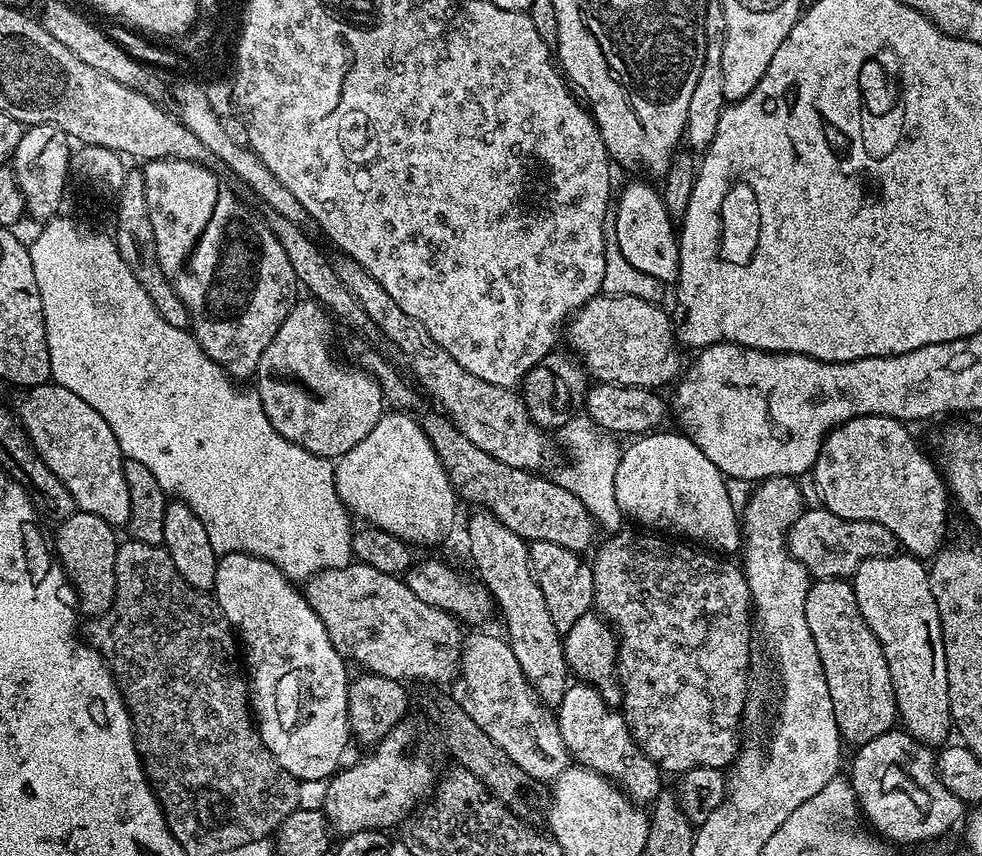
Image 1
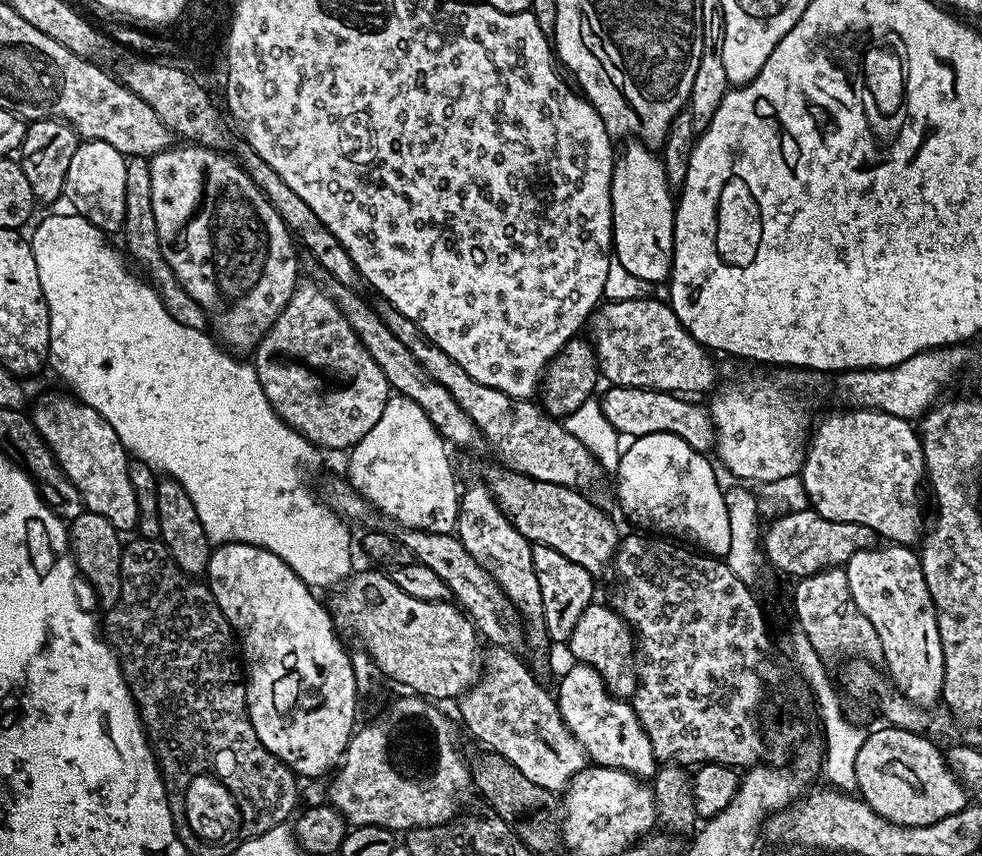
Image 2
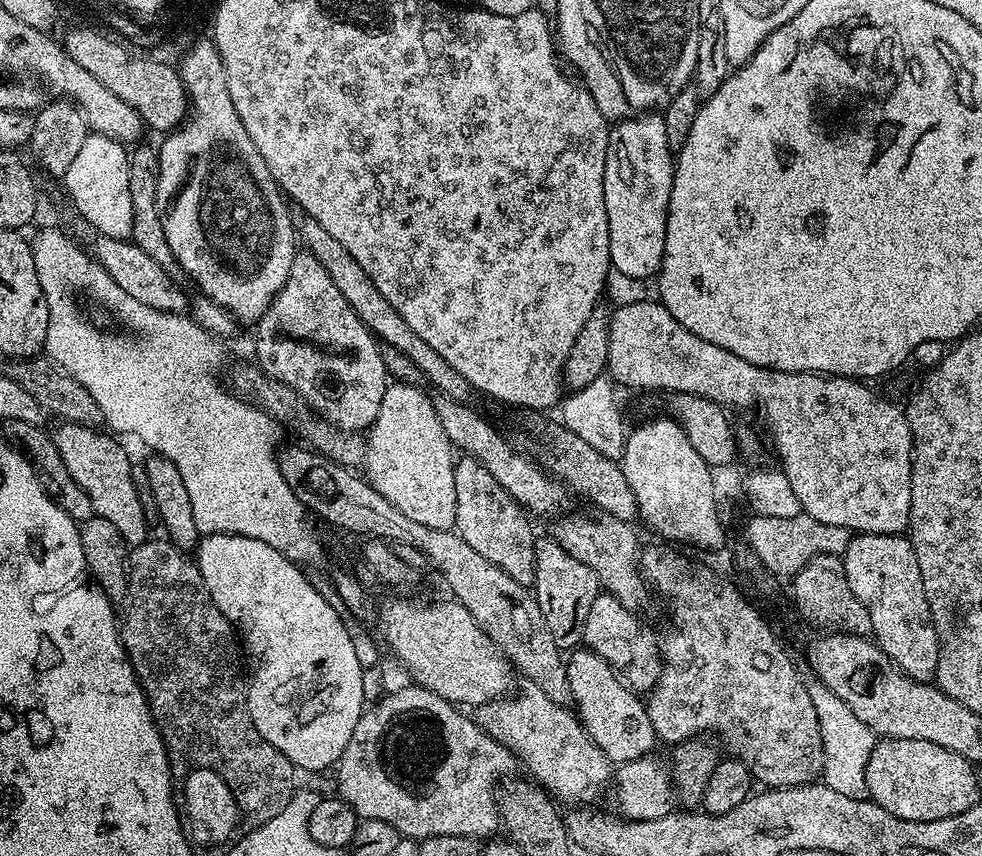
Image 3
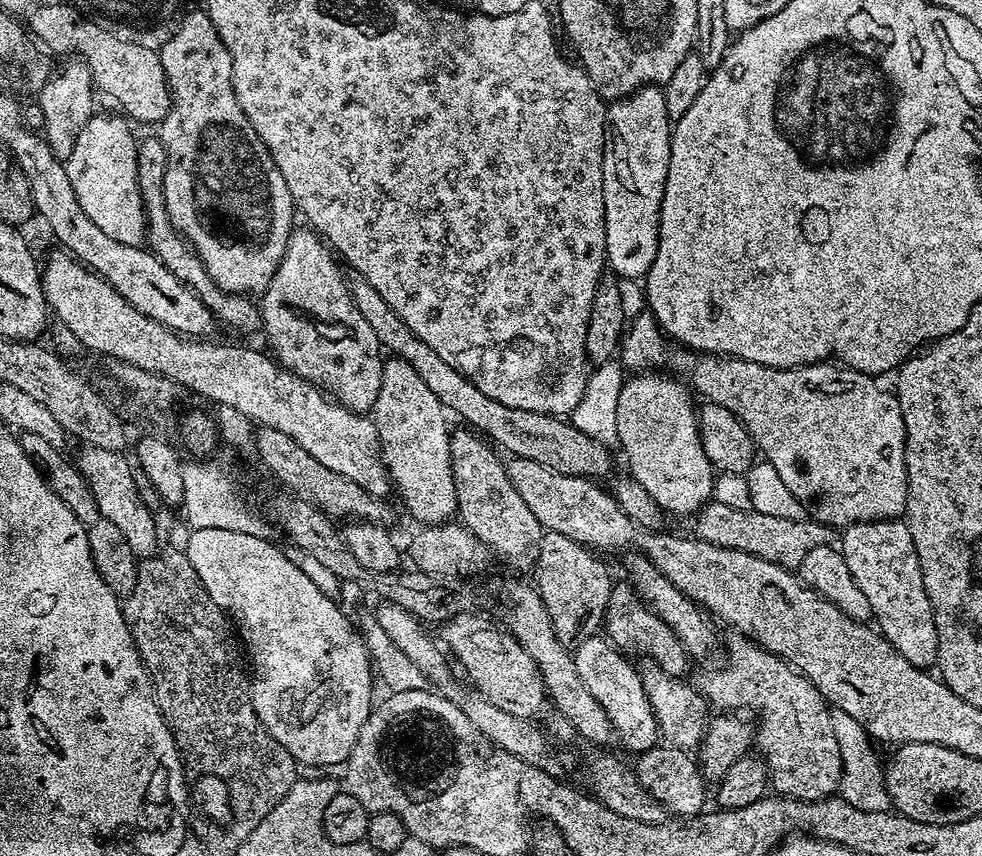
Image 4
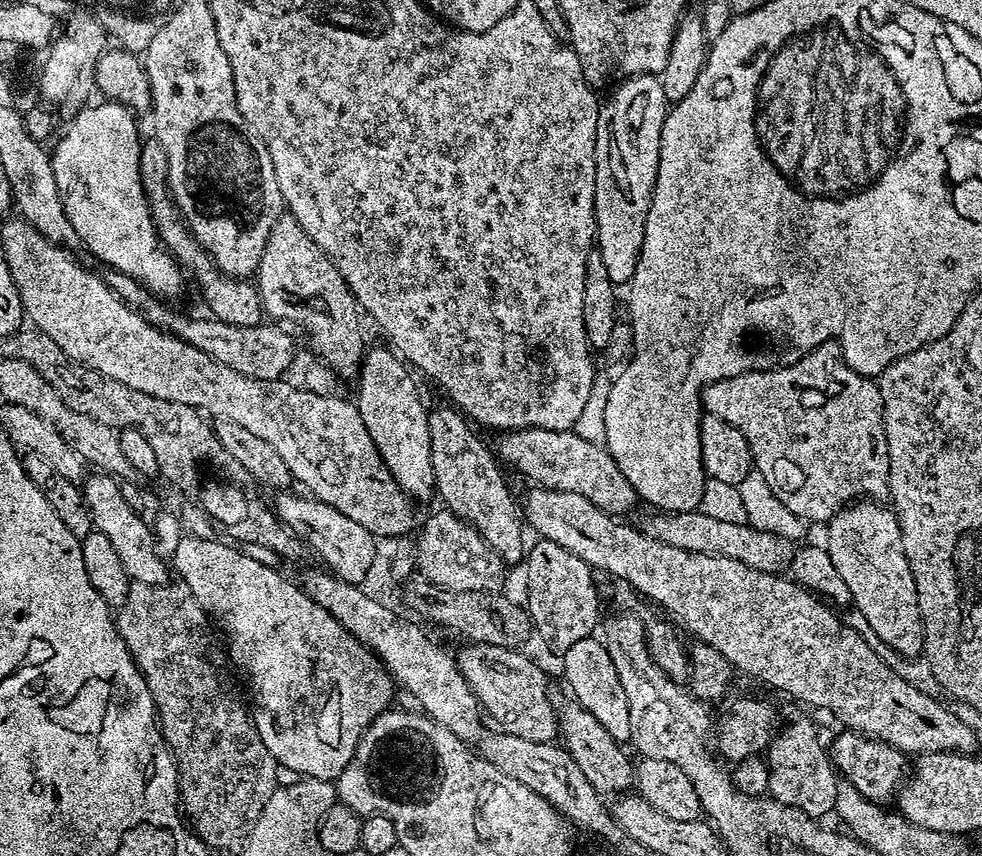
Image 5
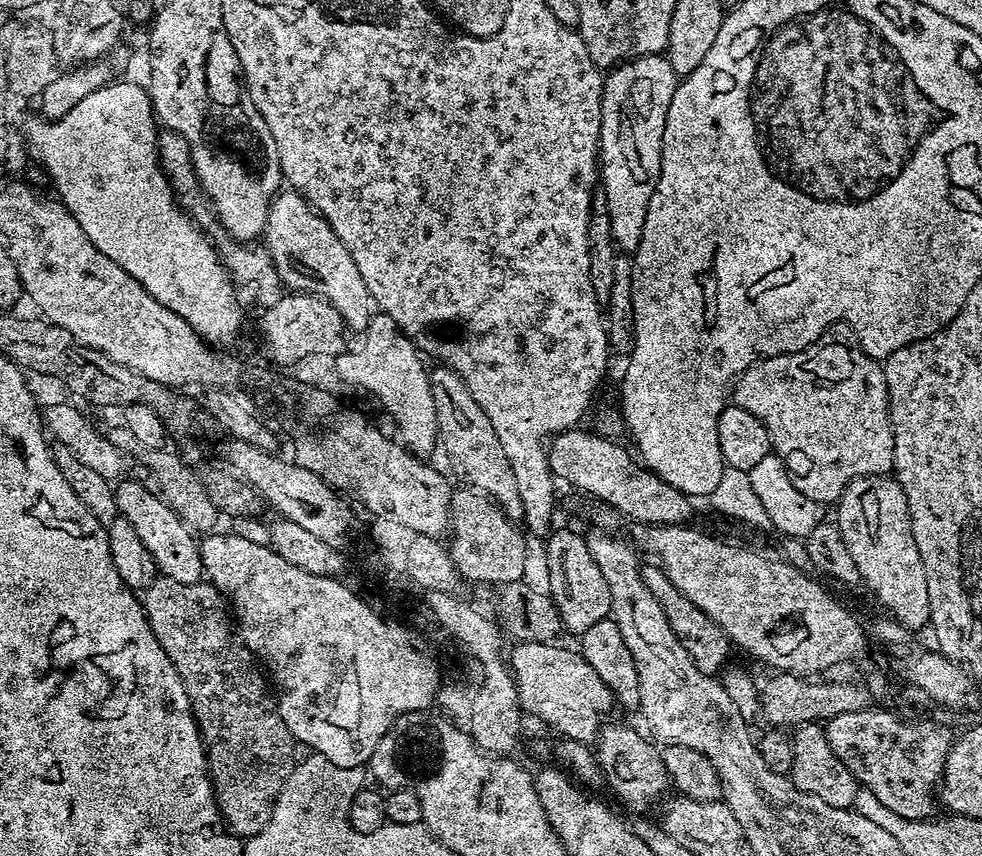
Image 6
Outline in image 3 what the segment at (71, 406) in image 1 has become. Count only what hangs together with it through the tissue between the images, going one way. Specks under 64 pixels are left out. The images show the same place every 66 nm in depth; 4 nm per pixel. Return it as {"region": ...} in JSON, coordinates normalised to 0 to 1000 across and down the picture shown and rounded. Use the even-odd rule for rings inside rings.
{"region":[[[61,493],[57,505],[52,506],[55,521],[67,544],[71,556],[84,572],[88,572],[88,582],[92,582],[97,602],[108,605],[108,610],[116,610],[120,614],[120,624],[124,624],[126,634],[137,638],[152,630],[153,610],[147,599],[141,572],[136,568],[134,549],[135,539],[130,539],[130,528],[121,519],[117,508],[92,495],[74,495]]]}

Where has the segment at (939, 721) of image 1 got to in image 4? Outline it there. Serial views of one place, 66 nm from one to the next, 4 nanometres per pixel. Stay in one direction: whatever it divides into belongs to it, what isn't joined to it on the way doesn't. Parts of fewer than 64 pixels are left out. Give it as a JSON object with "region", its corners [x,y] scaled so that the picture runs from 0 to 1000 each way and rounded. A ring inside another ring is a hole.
{"region":[[[920,606],[877,607],[858,618],[859,627],[853,639],[870,680],[882,694],[891,732],[901,743],[914,764],[931,778],[942,783],[953,776],[955,741],[951,731],[951,717],[943,685],[939,680],[939,666],[935,647],[931,643],[929,625]]]}

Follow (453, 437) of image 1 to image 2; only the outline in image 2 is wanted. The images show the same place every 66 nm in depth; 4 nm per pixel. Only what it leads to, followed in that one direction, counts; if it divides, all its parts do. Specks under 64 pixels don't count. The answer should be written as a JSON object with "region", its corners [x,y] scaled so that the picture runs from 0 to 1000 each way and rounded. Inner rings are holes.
{"region":[[[516,544],[508,546],[495,548],[491,556],[492,564],[497,567],[501,579],[509,589],[509,593],[536,630],[542,632],[543,636],[560,638],[564,643],[568,643],[568,647],[576,647],[576,652],[580,652],[580,657],[589,657],[589,661],[593,661],[601,669],[610,671],[610,668],[617,667],[618,664],[620,667],[621,660],[626,655],[627,641],[631,638],[633,621],[627,618],[626,610],[605,585],[598,584],[595,581],[598,578],[594,574],[568,568],[564,563],[550,563],[531,551],[522,551]]]}

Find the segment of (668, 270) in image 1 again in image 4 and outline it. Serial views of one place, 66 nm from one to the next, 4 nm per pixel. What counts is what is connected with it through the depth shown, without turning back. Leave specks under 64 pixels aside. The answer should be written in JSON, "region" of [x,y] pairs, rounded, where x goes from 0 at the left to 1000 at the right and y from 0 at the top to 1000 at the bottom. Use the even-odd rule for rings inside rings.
{"region":[[[672,100],[652,103],[618,127],[613,189],[613,236],[617,264],[615,298],[618,312],[628,324],[649,328],[659,324],[666,297],[670,297],[672,242],[682,194],[684,152],[676,104]]]}

